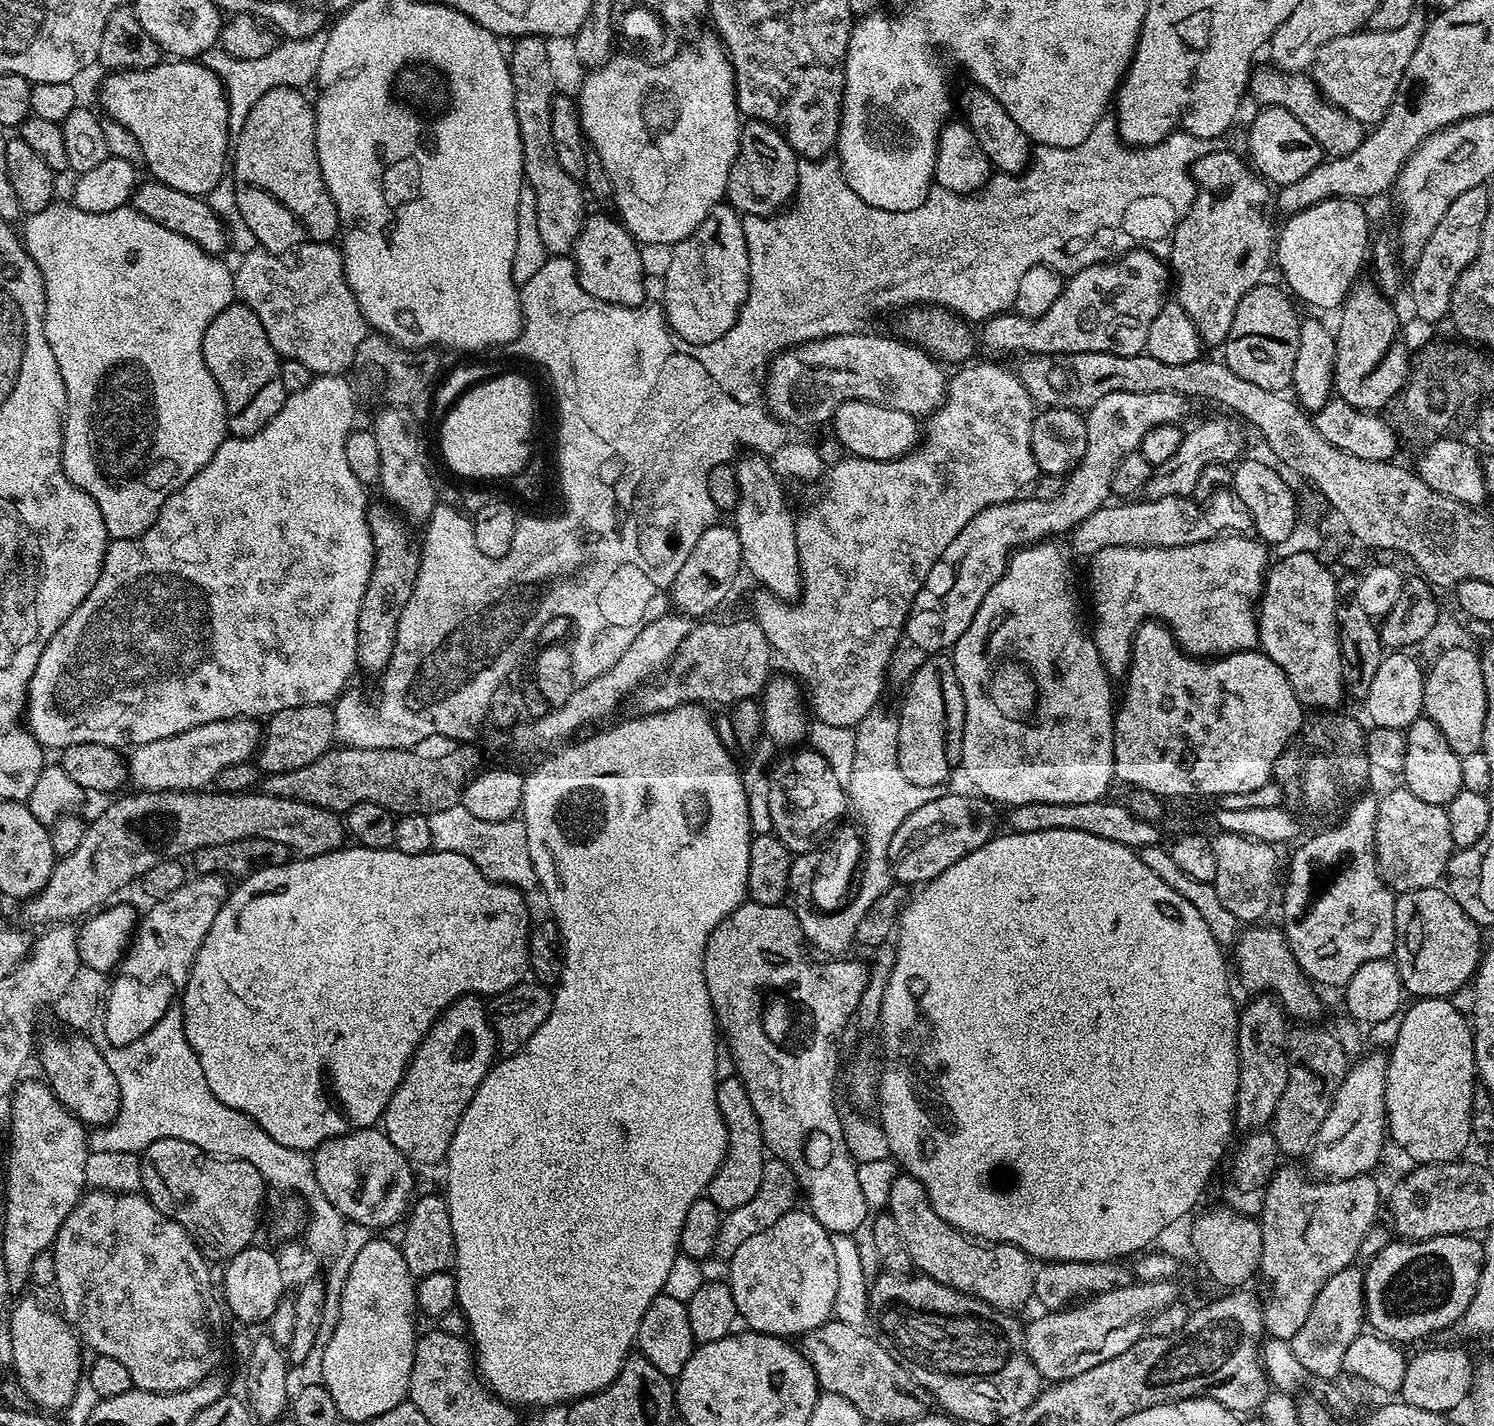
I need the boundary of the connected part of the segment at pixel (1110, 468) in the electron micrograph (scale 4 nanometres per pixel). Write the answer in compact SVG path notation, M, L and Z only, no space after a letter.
M1177 392L1106 394L1106 398L1098 401L1093 408L1087 409L1084 421L1086 454L1082 454L1076 467L1067 473L1058 496L1045 500L1039 498L1007 500L974 514L974 518L970 518L970 522L966 522L966 526L962 526L962 530L954 538L954 542L950 542L950 546L946 546L940 560L934 562L926 582L914 598L912 609L908 611L908 624L912 626L924 624L926 635L940 636L942 643L948 644L947 646L955 645L956 640L962 638L962 634L966 634L966 626L970 626L970 622L974 622L974 614L978 614L978 606L982 606L982 598L986 598L986 594L992 589L994 582L998 582L998 578L1002 578L1002 574L1007 570L1009 555L1017 548L1043 541L1048 537L1057 537L1054 535L1058 532L1071 533L1072 529L1078 527L1086 518L1090 518L1090 514L1094 514L1094 510L1109 503L1110 497L1113 495L1112 479L1116 473L1118 462L1130 453L1137 451L1142 438L1146 438L1146 433L1154 430L1154 426L1180 424L1183 416L1188 412L1188 404L1189 401L1185 397L1179 396Z

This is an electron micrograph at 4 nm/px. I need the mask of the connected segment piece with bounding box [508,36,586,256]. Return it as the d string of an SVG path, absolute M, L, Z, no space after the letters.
M522 36L515 41L510 48L508 56L508 69L514 86L514 114L518 118L518 130L522 138L522 158L524 159L524 178L526 187L534 192L537 202L538 231L542 236L542 242L551 255L567 256L576 247L576 239L582 230L586 219L584 212L585 189L581 181L566 174L566 169L558 162L558 154L554 150L554 138L550 131L550 110L552 109L552 97L557 93L556 76L552 73L552 56L543 39L539 36Z

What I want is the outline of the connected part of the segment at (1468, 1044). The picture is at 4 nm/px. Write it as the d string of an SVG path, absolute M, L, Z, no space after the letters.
M1420 998L1412 1005L1407 1005L1406 1011L1399 1017L1400 1029L1396 1032L1396 1041L1392 1044L1392 1052L1387 1053L1388 1073L1386 1074L1386 1094L1384 1095L1384 1114L1388 1117L1387 1135L1412 1159L1416 1164L1445 1164L1451 1160L1461 1159L1465 1155L1468 1144L1473 1143L1472 1127L1470 1118L1472 1117L1472 1094L1478 1087L1478 1073L1476 1071L1476 1055L1474 1054L1474 1042L1472 1037L1474 1029L1469 1017L1460 1012L1448 998Z

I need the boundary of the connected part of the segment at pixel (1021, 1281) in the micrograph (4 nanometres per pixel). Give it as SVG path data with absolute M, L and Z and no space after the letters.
M898 1174L894 1178L894 1186L890 1186L886 1211L892 1215L898 1225L898 1234L902 1234L902 1242L906 1242L906 1250L917 1273L934 1278L934 1282L942 1282L942 1286L950 1286L962 1294L978 1298L992 1308L997 1308L999 1312L1015 1313L1015 1308L1020 1308L1028 1299L1030 1301L1033 1299L1038 1268L1032 1257L1027 1256L1022 1249L1013 1244L993 1244L965 1236L963 1232L959 1232L957 1228L938 1218L922 1182L918 1182L913 1176Z

